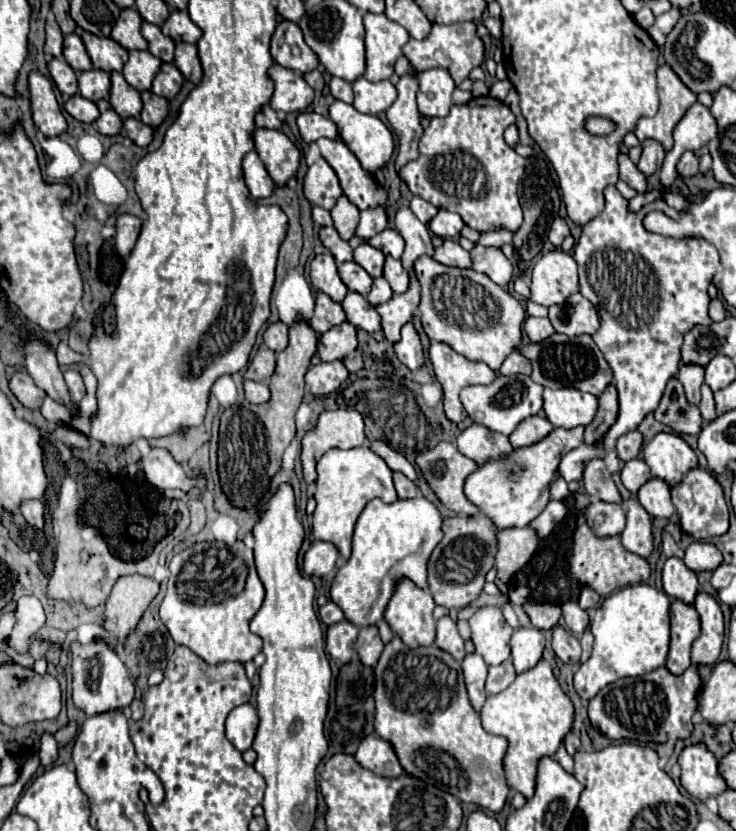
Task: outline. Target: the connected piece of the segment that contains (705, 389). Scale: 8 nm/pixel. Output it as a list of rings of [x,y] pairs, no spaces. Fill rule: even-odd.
[[[702,385],[702,401],[700,401],[700,413],[702,413],[702,419],[704,421],[714,421],[718,415],[714,411],[714,397],[712,397],[712,391],[708,385]]]

